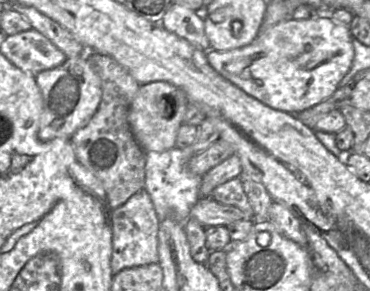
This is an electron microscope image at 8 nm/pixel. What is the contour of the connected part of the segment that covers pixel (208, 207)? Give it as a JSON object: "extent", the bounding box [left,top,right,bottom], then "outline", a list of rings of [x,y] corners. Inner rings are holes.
{"extent":[190,197,246,227],"outline":[[[200,197],[190,211],[190,217],[204,227],[227,226],[246,219],[246,214],[235,206],[217,202],[212,197]]]}

